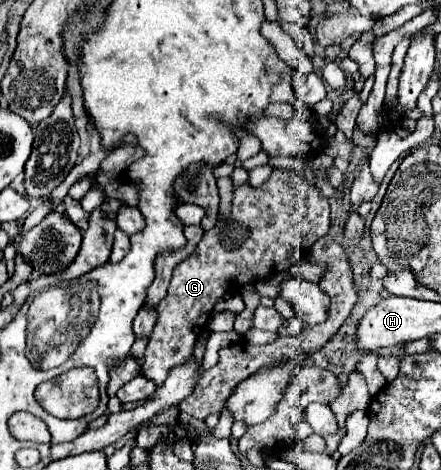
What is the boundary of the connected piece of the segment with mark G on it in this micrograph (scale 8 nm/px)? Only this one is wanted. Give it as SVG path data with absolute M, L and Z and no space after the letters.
M275 169L261 187L249 187L245 183L237 187L233 195L235 197L231 217L217 221L213 229L205 231L205 239L197 245L197 251L175 267L167 297L157 305L157 323L153 335L149 337L145 361L141 365L141 375L151 379L157 387L161 387L165 375L169 375L169 369L183 365L191 357L193 343L197 341L199 333L207 327L207 321L213 313L213 305L227 293L231 283L257 283L265 277L271 277L273 271L281 273L289 269L293 263L301 263L309 253L311 245L329 231L329 201L317 189L313 189L301 173Z

